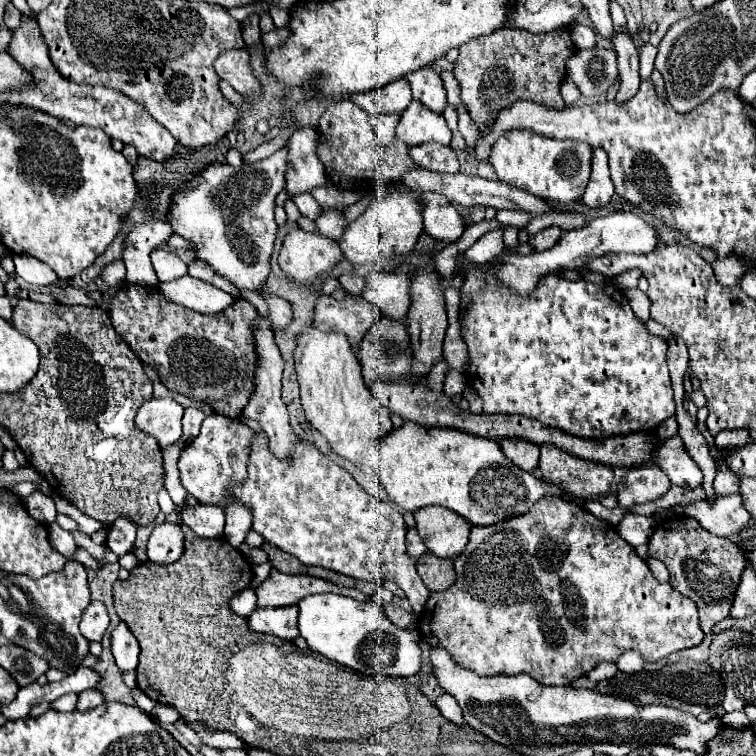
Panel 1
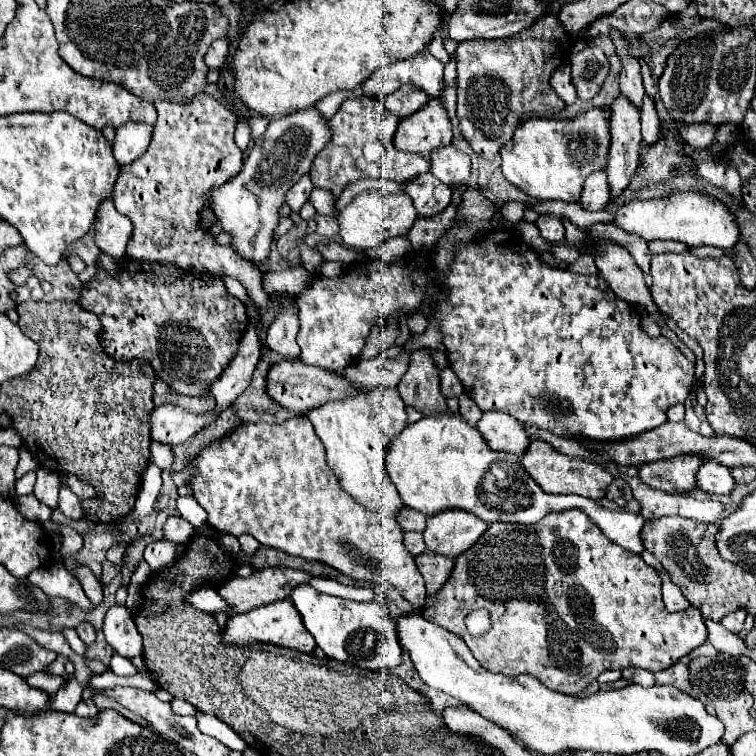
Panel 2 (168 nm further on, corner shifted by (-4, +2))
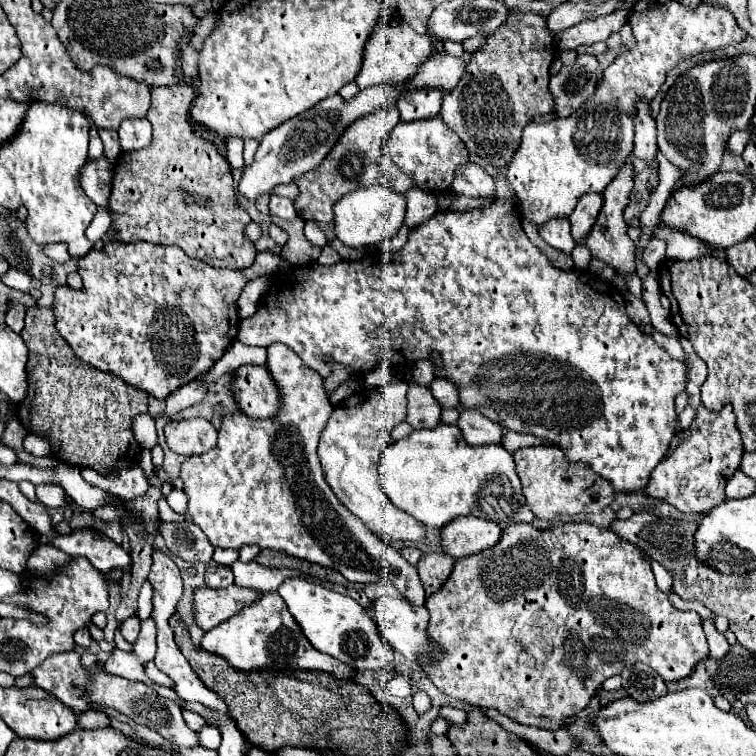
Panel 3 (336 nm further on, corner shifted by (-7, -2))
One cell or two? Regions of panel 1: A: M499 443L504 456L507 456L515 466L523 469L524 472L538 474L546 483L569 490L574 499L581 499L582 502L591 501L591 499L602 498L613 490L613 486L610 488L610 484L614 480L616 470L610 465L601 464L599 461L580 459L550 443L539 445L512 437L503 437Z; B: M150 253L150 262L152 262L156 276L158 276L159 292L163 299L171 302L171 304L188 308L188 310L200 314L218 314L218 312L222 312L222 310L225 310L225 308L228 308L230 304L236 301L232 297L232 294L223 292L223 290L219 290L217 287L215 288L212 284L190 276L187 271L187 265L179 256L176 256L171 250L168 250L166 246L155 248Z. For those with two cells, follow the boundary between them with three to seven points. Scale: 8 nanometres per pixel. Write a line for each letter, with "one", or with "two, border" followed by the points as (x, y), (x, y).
A: two, border (540, 445), (536, 464), (538, 473)
B: two, border (187, 274), (173, 279), (159, 283)

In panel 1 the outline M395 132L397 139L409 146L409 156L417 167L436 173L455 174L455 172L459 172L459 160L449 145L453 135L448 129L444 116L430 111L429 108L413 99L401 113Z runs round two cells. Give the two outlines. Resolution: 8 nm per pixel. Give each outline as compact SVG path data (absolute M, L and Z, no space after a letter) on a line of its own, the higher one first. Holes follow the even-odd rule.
M416 99L401 113L395 132L397 139L409 147L432 142L449 145L453 136L444 116L430 111Z
M434 142L417 144L415 147L408 147L408 152L417 167L436 173L455 174L459 172L459 160L450 145Z

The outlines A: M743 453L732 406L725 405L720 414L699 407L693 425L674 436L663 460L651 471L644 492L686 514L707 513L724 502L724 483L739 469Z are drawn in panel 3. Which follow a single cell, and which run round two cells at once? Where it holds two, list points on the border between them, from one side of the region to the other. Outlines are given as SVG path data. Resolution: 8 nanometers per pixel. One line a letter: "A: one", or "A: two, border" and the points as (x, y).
A: one

